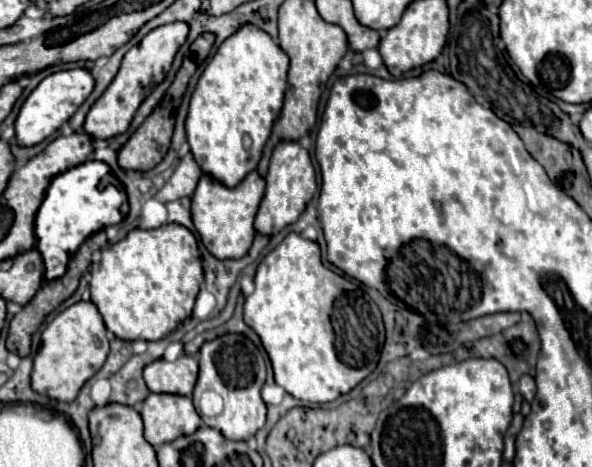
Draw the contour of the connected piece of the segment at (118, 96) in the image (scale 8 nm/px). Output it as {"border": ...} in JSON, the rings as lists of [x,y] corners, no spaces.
{"border":[[[171,22],[167,26],[159,26],[159,28],[151,30],[137,46],[133,46],[125,54],[115,80],[109,84],[109,88],[101,94],[101,98],[89,110],[87,120],[85,120],[85,132],[89,132],[93,138],[113,138],[117,134],[123,134],[129,128],[133,114],[137,112],[141,102],[167,76],[165,68],[169,72],[175,54],[187,40],[187,34],[189,34],[187,22]]]}

